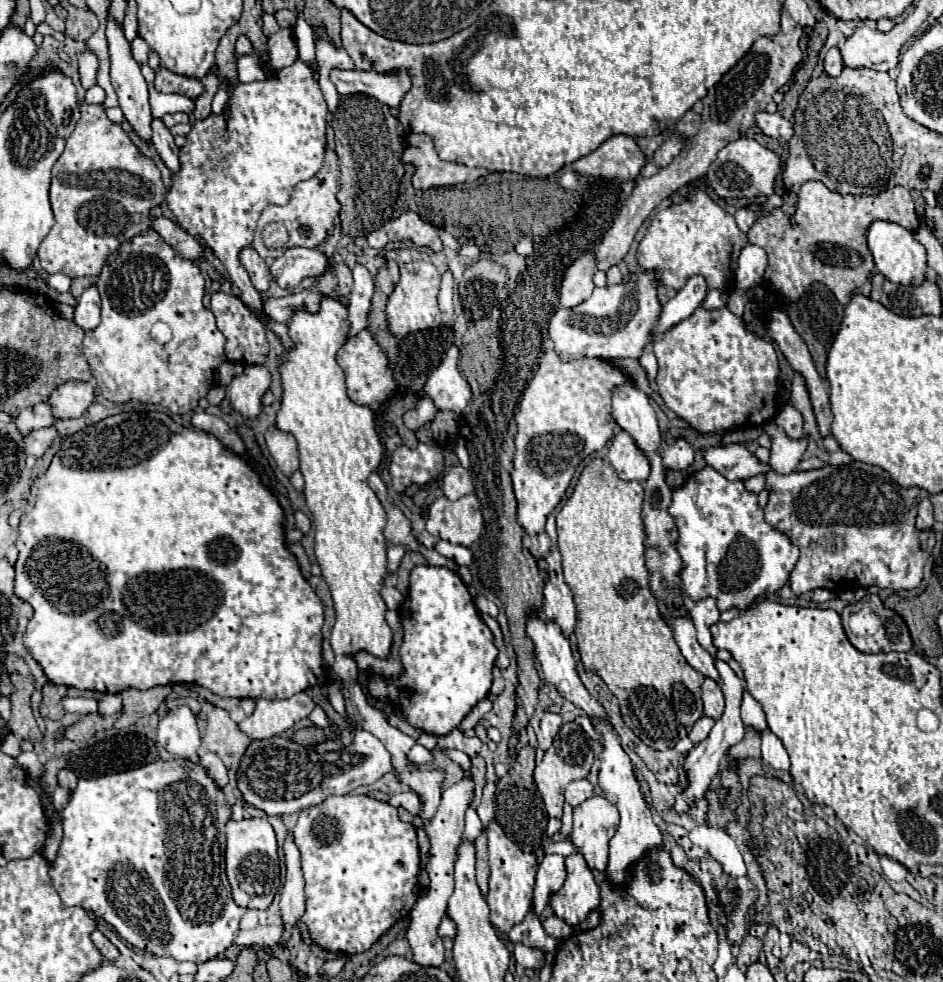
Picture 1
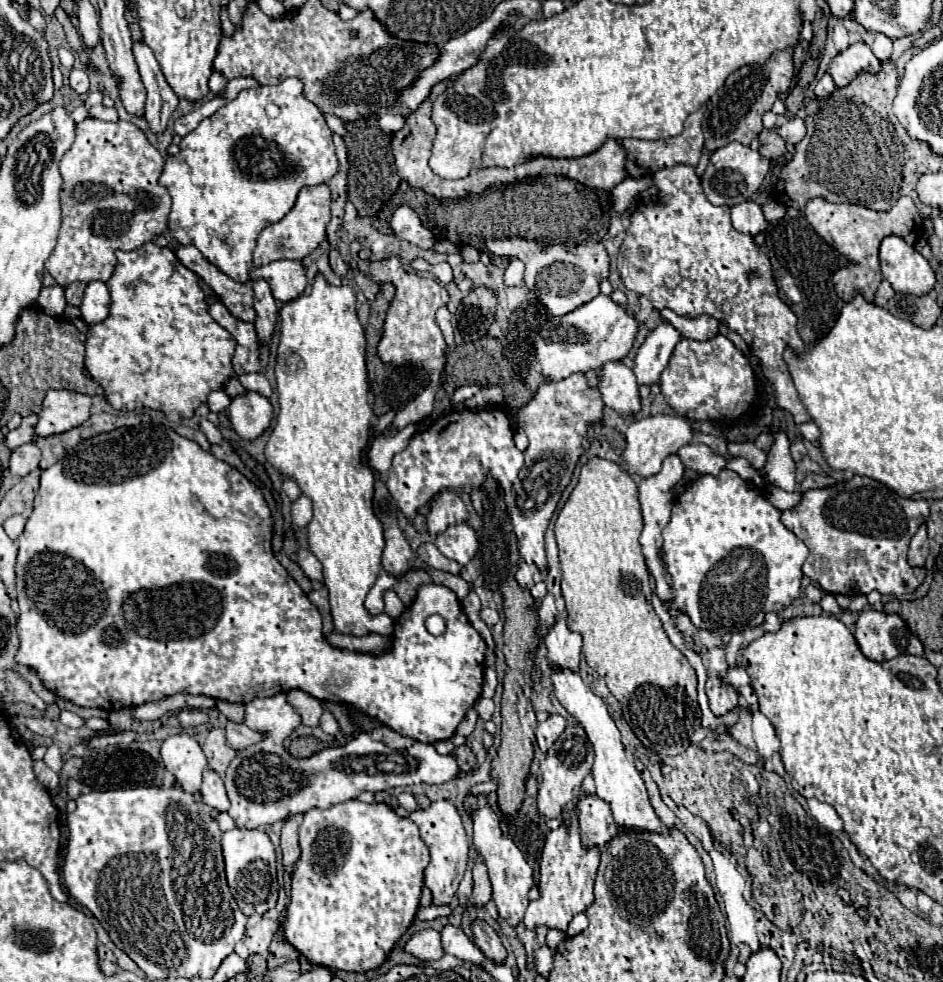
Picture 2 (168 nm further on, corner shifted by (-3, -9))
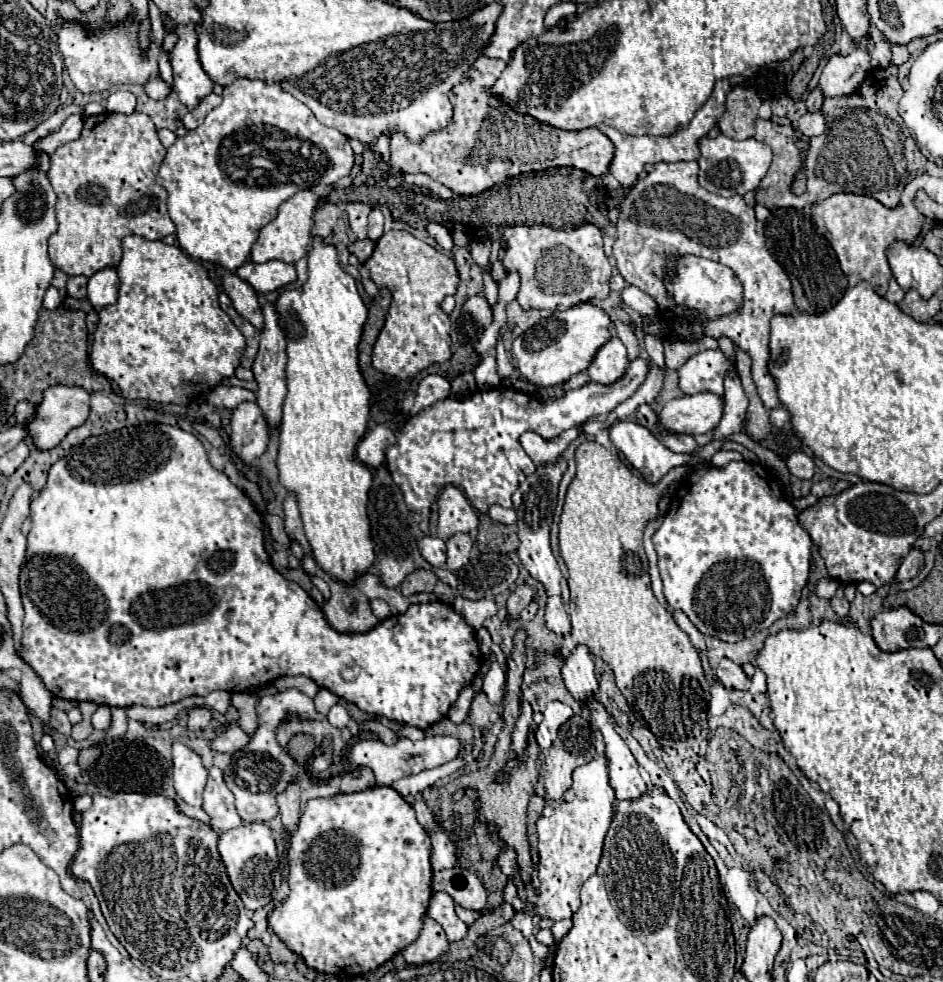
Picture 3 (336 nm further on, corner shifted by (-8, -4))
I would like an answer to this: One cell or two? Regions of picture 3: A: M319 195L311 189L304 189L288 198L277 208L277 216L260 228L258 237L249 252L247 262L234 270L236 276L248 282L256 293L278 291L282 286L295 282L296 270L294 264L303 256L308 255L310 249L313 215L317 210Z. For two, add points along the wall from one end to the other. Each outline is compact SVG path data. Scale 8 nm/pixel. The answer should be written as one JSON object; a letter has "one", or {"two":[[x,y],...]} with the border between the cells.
{"A":{"two":[[248,261],[262,263],[269,259],[279,259],[293,265]]}}

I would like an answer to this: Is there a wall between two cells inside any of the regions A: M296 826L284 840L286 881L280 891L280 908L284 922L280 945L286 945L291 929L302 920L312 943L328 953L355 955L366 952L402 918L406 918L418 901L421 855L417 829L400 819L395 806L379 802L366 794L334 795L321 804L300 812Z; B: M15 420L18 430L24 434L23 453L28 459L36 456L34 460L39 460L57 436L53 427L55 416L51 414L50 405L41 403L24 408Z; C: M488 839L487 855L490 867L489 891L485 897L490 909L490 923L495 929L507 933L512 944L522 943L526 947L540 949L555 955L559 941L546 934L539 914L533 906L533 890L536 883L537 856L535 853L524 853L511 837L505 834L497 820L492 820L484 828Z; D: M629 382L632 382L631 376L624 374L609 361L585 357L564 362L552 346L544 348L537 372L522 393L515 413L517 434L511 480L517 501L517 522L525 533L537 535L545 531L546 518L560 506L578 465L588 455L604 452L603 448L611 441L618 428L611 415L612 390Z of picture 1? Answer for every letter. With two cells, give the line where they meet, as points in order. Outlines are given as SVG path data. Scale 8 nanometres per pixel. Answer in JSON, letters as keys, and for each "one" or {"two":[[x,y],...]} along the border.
{"A":{"two":[[291,833],[295,846],[299,851],[304,881],[304,910],[301,918]]},"B":{"two":[[52,427],[40,427],[24,435]]},"C":{"two":[[531,901],[527,913],[507,933]]},"D":"one"}

